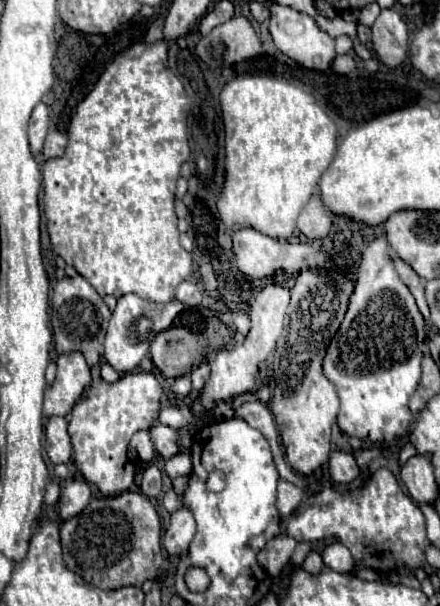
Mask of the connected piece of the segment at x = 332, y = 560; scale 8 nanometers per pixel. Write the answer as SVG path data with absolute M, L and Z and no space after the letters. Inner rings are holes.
M334 542L334 544L328 544L322 552L322 560L328 568L336 570L336 572L352 572L354 570L354 558L352 558L352 552L340 544L340 542Z

